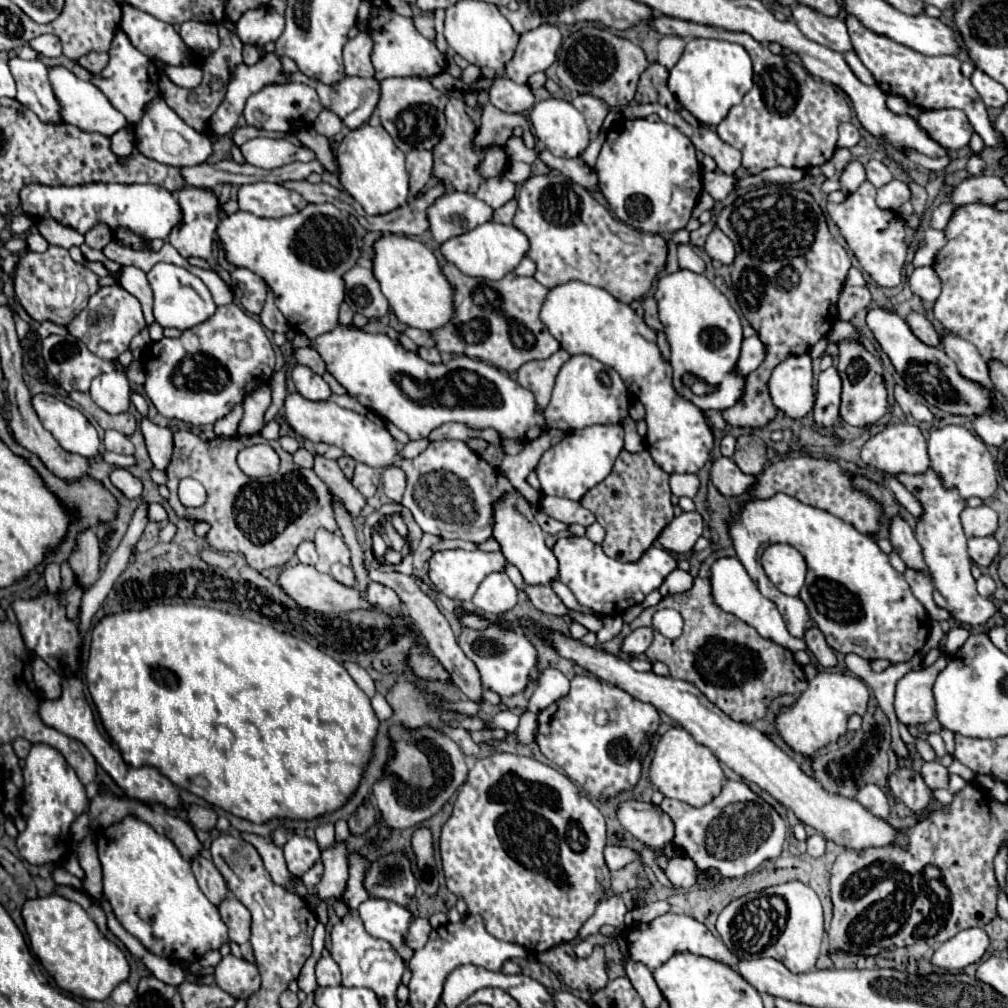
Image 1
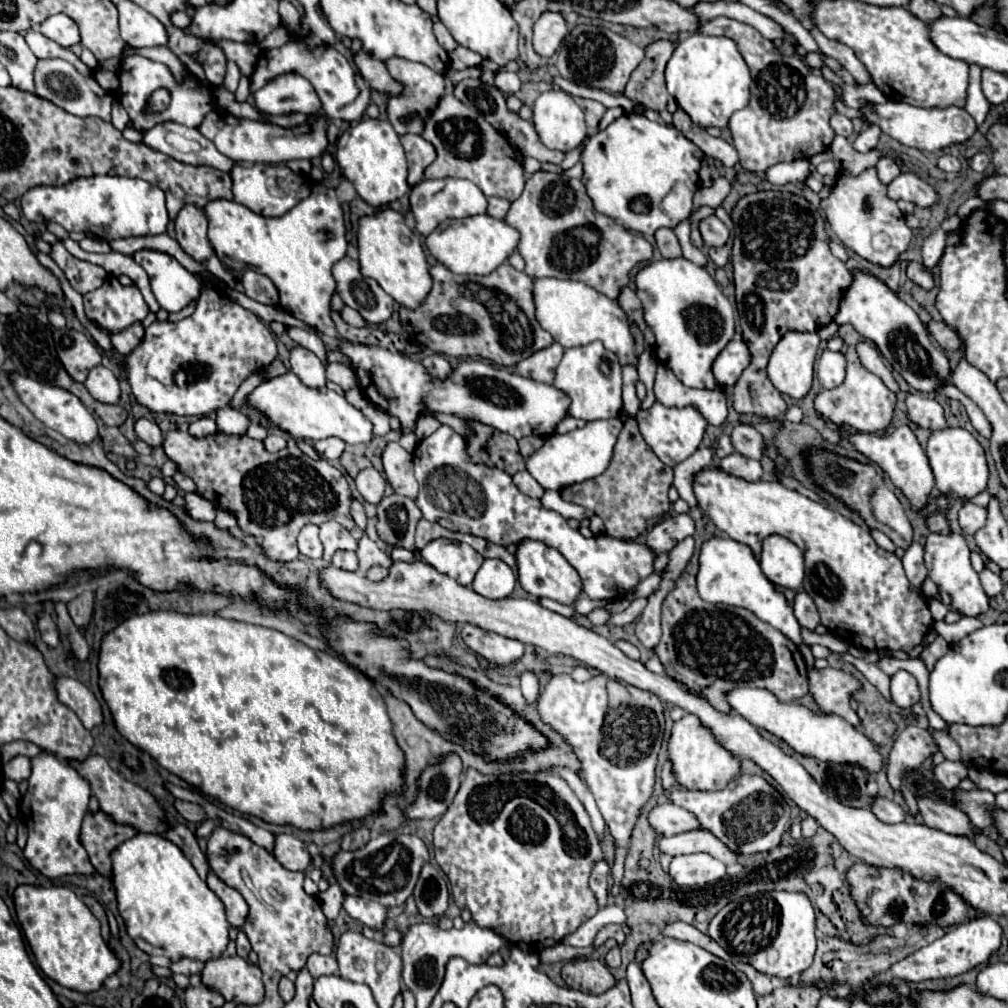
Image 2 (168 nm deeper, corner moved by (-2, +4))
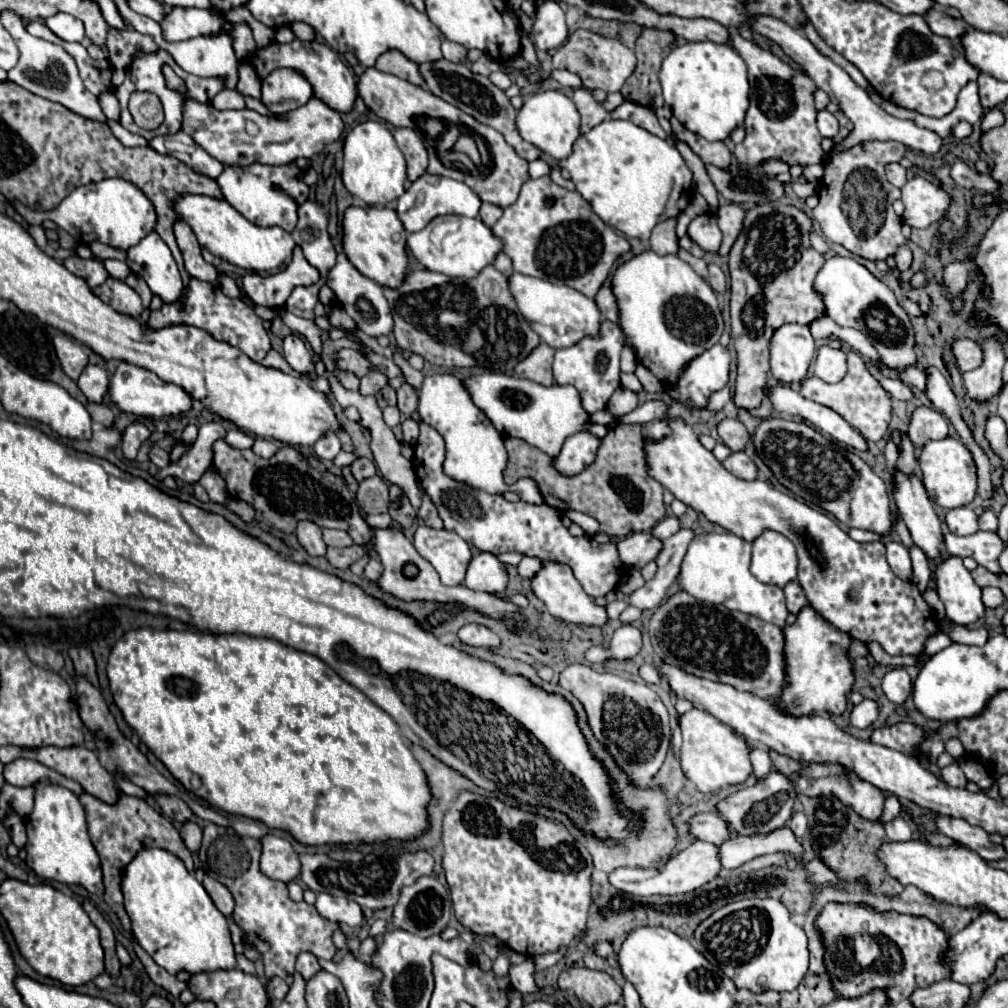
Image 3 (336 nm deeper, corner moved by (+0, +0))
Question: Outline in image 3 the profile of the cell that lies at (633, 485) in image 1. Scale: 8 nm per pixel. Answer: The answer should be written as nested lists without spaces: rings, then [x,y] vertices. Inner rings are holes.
[[[638,424],[612,426],[600,442],[596,460],[576,476],[562,476],[560,472],[556,472],[556,468],[552,466],[552,458],[524,440],[506,436],[504,446],[508,452],[504,482],[508,486],[528,476],[538,484],[540,494],[548,506],[560,512],[578,510],[596,518],[600,530],[608,536],[624,538],[632,532],[648,532],[654,528],[654,524],[658,524],[664,518],[666,512],[662,502],[664,486],[646,472],[644,436]]]

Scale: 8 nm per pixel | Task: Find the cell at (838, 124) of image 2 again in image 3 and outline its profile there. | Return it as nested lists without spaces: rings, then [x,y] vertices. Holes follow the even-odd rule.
[[[820,110],[818,116],[816,116],[816,122],[818,122],[818,130],[820,130],[822,136],[834,138],[838,134],[838,122],[828,110]]]

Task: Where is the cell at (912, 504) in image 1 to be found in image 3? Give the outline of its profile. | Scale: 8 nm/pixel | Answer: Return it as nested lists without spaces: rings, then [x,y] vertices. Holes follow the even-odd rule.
[[[978,530],[976,534],[970,536],[956,536],[956,534],[946,534],[944,536],[946,550],[954,556],[970,556],[978,562],[978,566],[984,566],[992,574],[1002,574],[998,556],[1006,548],[1006,544],[1000,540],[996,532],[982,532]]]

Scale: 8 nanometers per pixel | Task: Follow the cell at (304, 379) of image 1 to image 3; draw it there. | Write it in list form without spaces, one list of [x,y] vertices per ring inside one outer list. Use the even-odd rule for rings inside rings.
[[[288,334],[284,338],[284,358],[300,374],[314,374],[312,354],[308,352],[304,340],[298,334]]]

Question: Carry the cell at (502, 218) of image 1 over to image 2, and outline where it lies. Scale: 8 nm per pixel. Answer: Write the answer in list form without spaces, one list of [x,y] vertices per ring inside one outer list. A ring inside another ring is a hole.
[[[488,198],[488,214],[496,220],[504,220],[506,212],[510,210],[510,202],[502,198]]]

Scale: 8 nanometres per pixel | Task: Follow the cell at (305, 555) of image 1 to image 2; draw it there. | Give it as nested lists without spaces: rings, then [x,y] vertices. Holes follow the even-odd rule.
[[[306,524],[298,536],[298,548],[308,558],[322,558],[322,542],[318,538],[318,526]]]

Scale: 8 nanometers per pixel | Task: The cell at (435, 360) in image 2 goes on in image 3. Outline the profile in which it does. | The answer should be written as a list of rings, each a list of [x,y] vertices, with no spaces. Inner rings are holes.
[[[438,372],[424,378],[420,388],[420,404],[418,404],[420,420],[436,428],[444,442],[446,442],[446,458],[444,458],[444,474],[452,476],[452,480],[460,480],[470,488],[480,488],[488,494],[504,494],[516,492],[522,502],[526,504],[542,504],[540,490],[536,488],[534,480],[518,480],[516,484],[508,486],[502,480],[502,472],[506,468],[506,448],[502,434],[492,426],[492,422],[484,416],[484,412],[472,402],[464,384],[448,372]]]

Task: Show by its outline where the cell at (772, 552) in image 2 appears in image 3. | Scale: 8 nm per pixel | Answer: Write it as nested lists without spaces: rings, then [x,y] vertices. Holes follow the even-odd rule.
[[[764,530],[752,542],[752,564],[750,572],[764,584],[786,586],[796,580],[796,548],[780,532]]]

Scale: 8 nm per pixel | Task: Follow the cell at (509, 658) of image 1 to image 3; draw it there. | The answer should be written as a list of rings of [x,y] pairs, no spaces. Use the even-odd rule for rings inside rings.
[[[466,624],[458,630],[458,638],[470,646],[486,646],[486,648],[496,648],[500,646],[500,638],[488,630],[486,626],[480,624]]]

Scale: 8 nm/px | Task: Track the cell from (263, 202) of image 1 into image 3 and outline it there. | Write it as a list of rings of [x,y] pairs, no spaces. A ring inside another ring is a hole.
[[[294,162],[284,166],[266,166],[266,164],[226,166],[224,172],[216,178],[216,182],[220,184],[224,200],[252,224],[280,226],[284,230],[292,230],[296,226],[296,208],[298,204],[308,200],[310,192],[300,174],[304,176],[304,172]],[[276,186],[280,190],[276,190]]]

